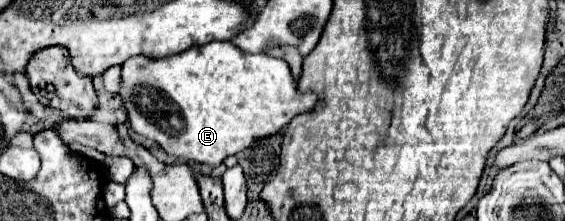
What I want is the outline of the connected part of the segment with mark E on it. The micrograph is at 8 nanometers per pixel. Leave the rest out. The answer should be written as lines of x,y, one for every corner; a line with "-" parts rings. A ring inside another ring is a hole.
214,41
204,47
192,47
180,55
154,61
142,55
132,57
122,65
122,71
128,71
128,103
132,103
132,107
126,107
126,111
132,129
146,139
160,143
168,155
208,163
212,167
218,167
226,157
248,149
256,139
280,133
296,115
312,111
318,101
316,93
302,93
298,89
286,61
264,53
244,53
230,41

